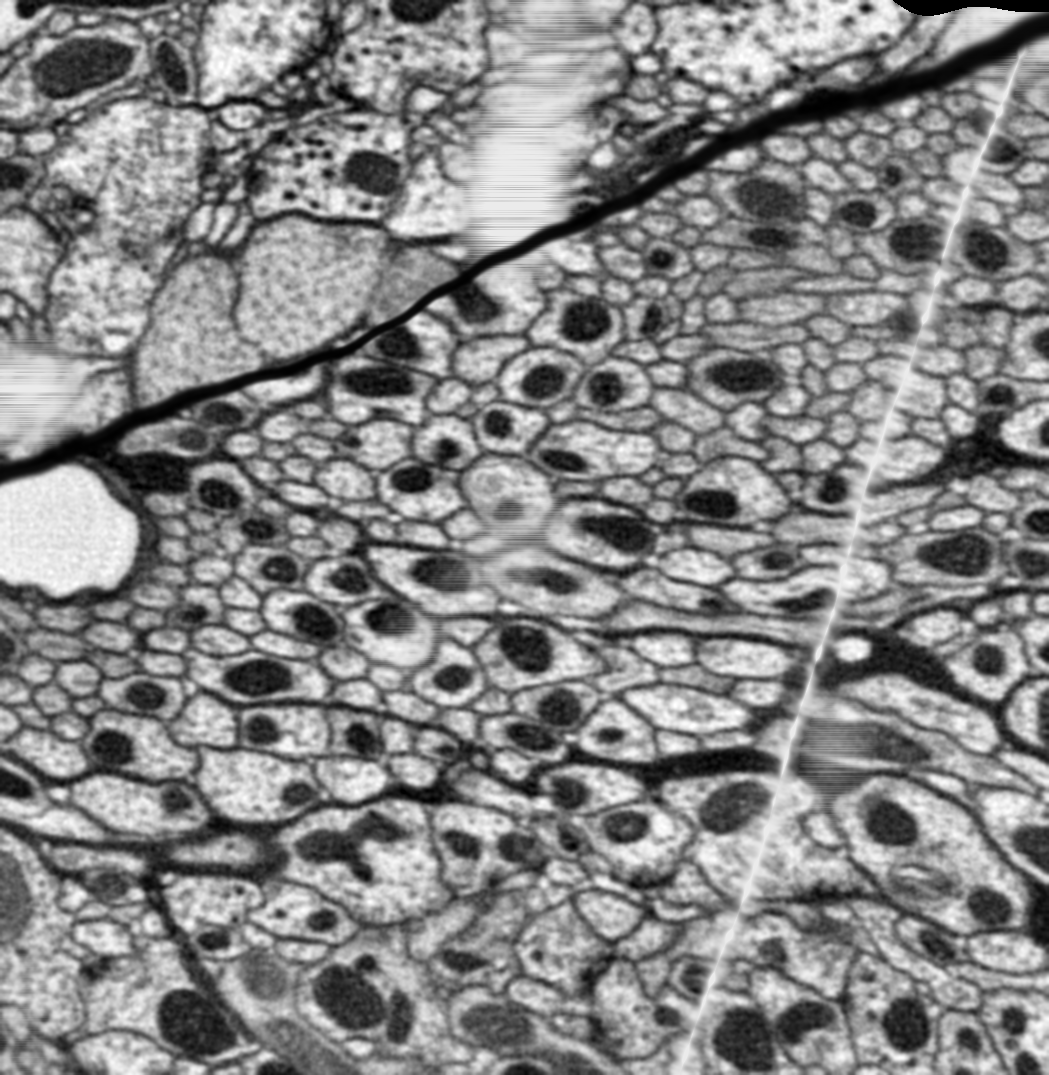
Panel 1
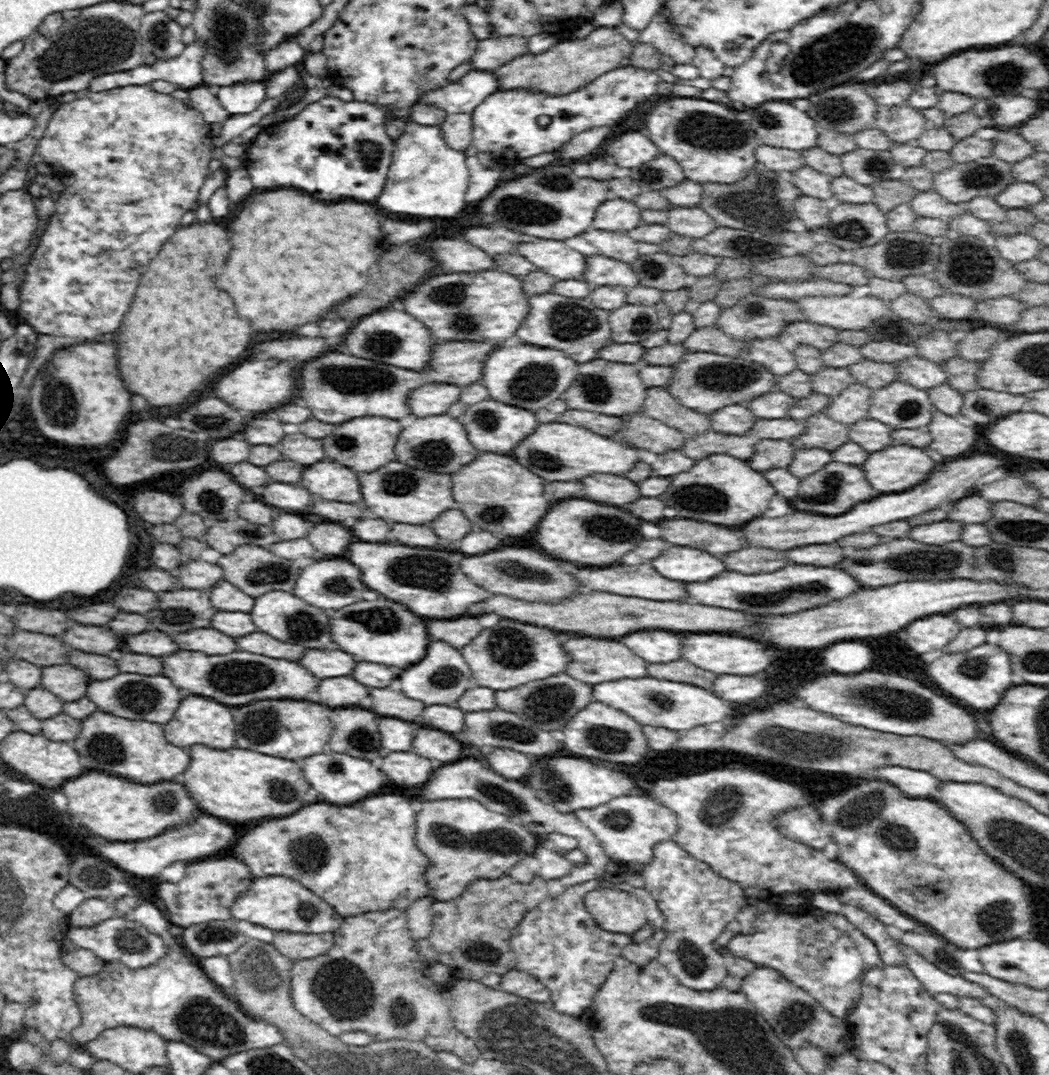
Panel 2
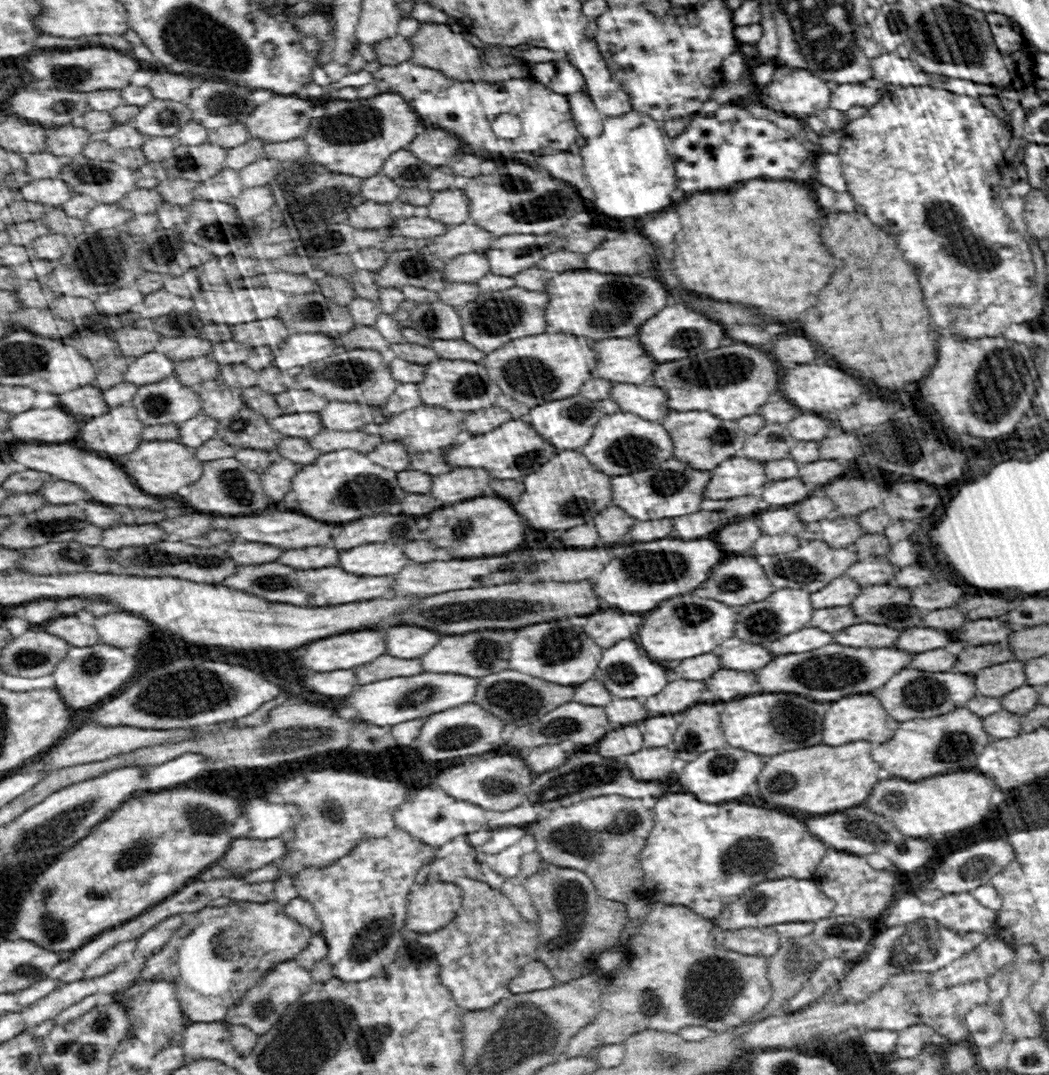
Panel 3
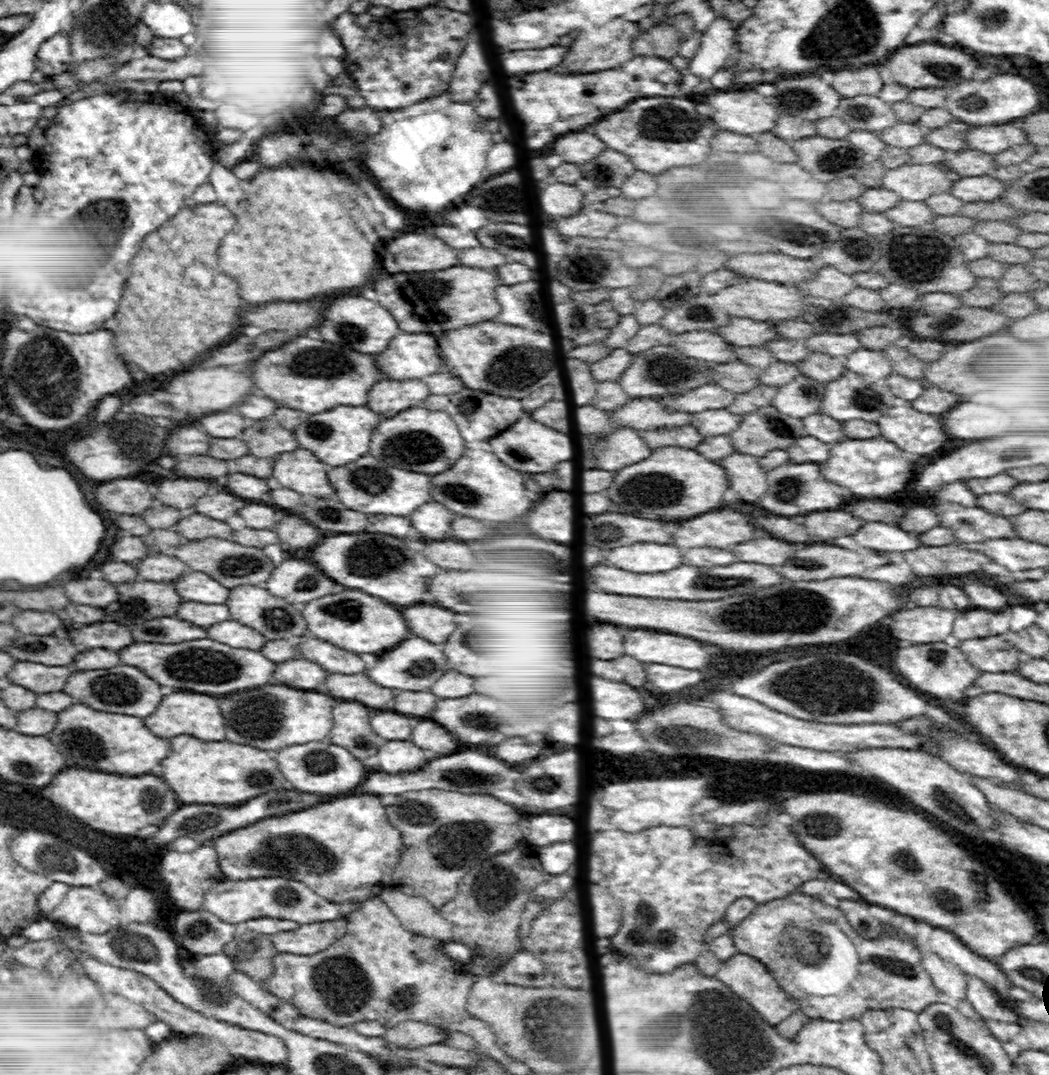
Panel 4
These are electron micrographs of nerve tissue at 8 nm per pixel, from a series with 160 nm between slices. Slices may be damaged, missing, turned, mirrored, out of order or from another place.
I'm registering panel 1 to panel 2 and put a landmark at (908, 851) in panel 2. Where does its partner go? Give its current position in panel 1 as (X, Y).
(909, 843)

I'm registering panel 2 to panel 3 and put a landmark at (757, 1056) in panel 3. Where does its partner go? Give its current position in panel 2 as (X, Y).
(291, 1056)

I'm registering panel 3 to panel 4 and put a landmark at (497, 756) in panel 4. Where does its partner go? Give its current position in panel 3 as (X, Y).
(570, 758)

